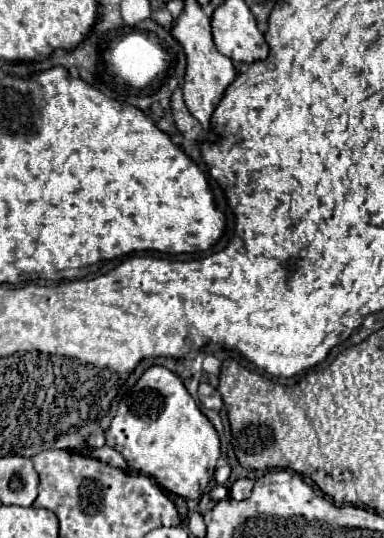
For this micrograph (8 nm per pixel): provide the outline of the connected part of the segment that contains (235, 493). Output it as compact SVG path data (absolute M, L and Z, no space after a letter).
M238 479L232 489L230 489L230 495L236 499L236 501L242 501L246 499L250 493L252 493L252 487L254 487L254 481L252 479Z

